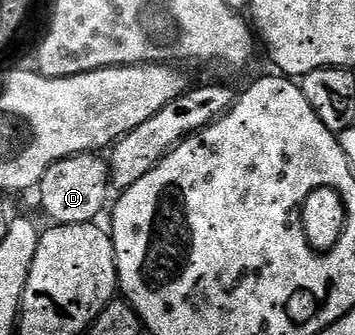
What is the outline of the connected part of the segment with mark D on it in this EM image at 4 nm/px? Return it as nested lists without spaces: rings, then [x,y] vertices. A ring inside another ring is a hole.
[[[98,153],[64,157],[64,161],[56,161],[56,165],[44,173],[42,182],[36,188],[36,195],[42,198],[42,211],[50,218],[51,224],[94,223],[105,207],[107,210],[112,195],[109,162]]]

